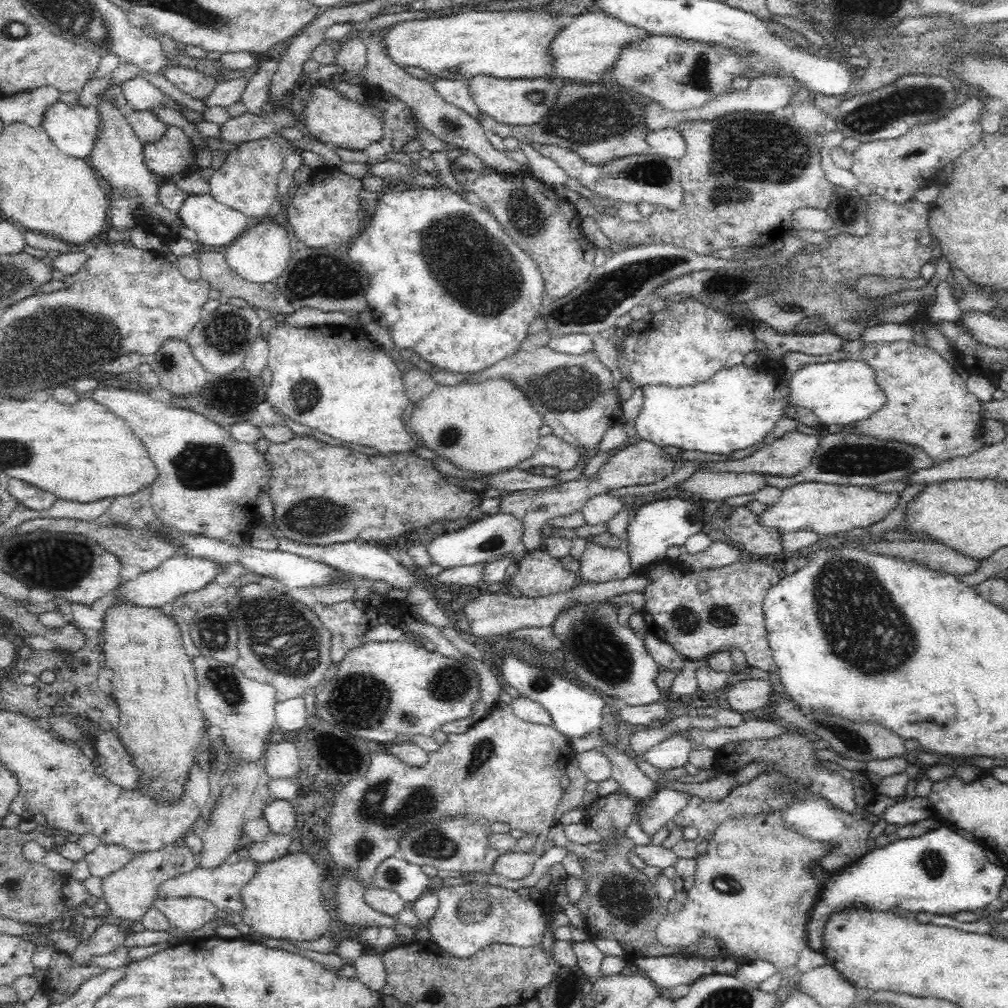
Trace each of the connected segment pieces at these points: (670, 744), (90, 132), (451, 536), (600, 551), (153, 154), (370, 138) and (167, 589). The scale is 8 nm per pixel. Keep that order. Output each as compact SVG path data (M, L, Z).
M679 731L664 742L652 746L642 756L654 768L658 768L659 773L662 773L665 770L672 770L672 768L688 766L688 754L692 752L693 745L693 740L684 731Z
M57 101L43 114L40 126L59 152L77 159L91 155L100 132L100 113L94 104L90 108L83 108Z
M500 511L496 515L485 515L472 526L442 534L432 539L427 545L428 555L432 565L436 564L444 569L460 568L460 566L473 566L486 562L497 561L509 554L518 554L522 550L522 523L509 514Z
M588 543L579 560L579 580L598 584L612 580L624 580L633 576L632 563L627 550L623 548L603 548Z
M172 126L166 138L143 146L143 160L150 171L160 176L181 174L194 166L188 136L176 126Z
M331 82L319 83L310 89L310 102L303 110L304 125L308 137L320 143L332 143L336 148L352 151L365 151L375 142L380 142L386 133L383 131L381 117L361 106L361 103L349 100L347 97L332 88Z
M178 553L162 562L159 568L154 568L146 573L141 573L136 580L126 582L117 588L117 600L130 601L139 608L158 608L167 602L172 602L176 598L184 597L188 593L194 593L205 588L215 576L219 574L221 568L216 568L216 564L203 560L202 558L187 558Z

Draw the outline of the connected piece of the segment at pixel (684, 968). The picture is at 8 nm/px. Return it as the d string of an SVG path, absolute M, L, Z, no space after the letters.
M684 954L644 958L635 956L631 962L660 990L691 985L704 974L730 974L738 968L732 958L704 962L702 958L684 958Z

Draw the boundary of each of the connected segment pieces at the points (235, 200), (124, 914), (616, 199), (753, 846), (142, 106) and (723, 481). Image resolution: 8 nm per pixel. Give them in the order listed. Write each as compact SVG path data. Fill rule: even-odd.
M269 138L247 141L239 145L227 154L226 160L207 180L208 190L219 204L232 208L246 217L262 217L275 202L278 179L286 157L285 150Z
M168 846L156 849L152 852L142 851L136 856L132 856L124 868L110 873L102 879L103 899L107 905L107 911L114 919L121 920L126 925L140 922L146 911L154 906L159 886L163 882L192 872L198 866L198 859L192 854L190 849L182 846Z
M534 143L533 146L542 156L556 161L569 178L578 180L583 188L594 193L594 196L598 195L598 198L611 207L625 203L638 206L644 202L657 209L678 210L682 204L684 189L681 183L681 170L676 159L662 157L653 152L616 158L604 164L591 164L564 148L539 143Z
M776 811L766 815L746 815L722 821L705 853L697 853L695 883L687 891L687 900L656 926L656 939L666 947L694 947L696 942L714 939L719 946L736 957L741 964L748 960L772 962L776 970L792 972L800 951L808 947L806 928L808 916L816 903L818 884L812 872L804 872L804 862L822 858L832 850L828 841L807 840L789 828Z
M140 76L119 85L126 99L126 110L129 112L153 111L155 107L164 106L170 100L170 96Z
M695 471L685 482L678 485L678 488L686 490L684 495L696 496L708 501L725 501L730 496L740 494L752 494L762 490L767 484L766 474L750 473L718 473Z

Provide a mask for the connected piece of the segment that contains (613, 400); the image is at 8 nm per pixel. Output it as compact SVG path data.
M547 346L524 347L490 368L468 375L460 383L481 383L498 377L508 379L520 388L532 407L542 415L543 424L550 426L552 433L576 449L592 450L606 430L620 421L622 411L617 382L612 378L612 371L593 351L571 356L554 352Z

